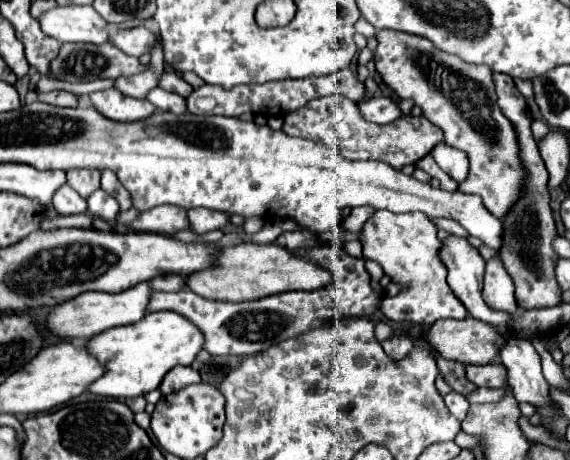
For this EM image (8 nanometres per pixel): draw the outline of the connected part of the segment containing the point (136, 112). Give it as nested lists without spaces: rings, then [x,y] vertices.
[[[116,88],[92,92],[90,100],[100,114],[104,114],[110,120],[118,120],[118,122],[142,120],[142,118],[150,116],[152,112],[156,112],[156,108],[148,100],[124,96]]]

